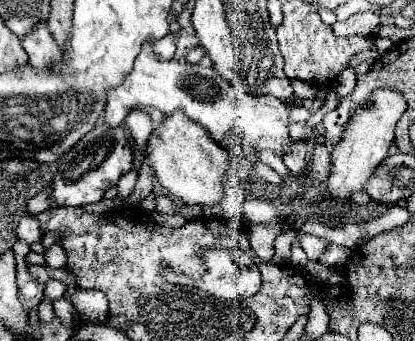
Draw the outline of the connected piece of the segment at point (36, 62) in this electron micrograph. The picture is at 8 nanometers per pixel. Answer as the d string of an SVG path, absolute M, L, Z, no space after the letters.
M38 24L36 28L32 28L22 46L30 56L28 62L32 68L54 68L54 64L62 60L62 50L50 36L46 24Z

